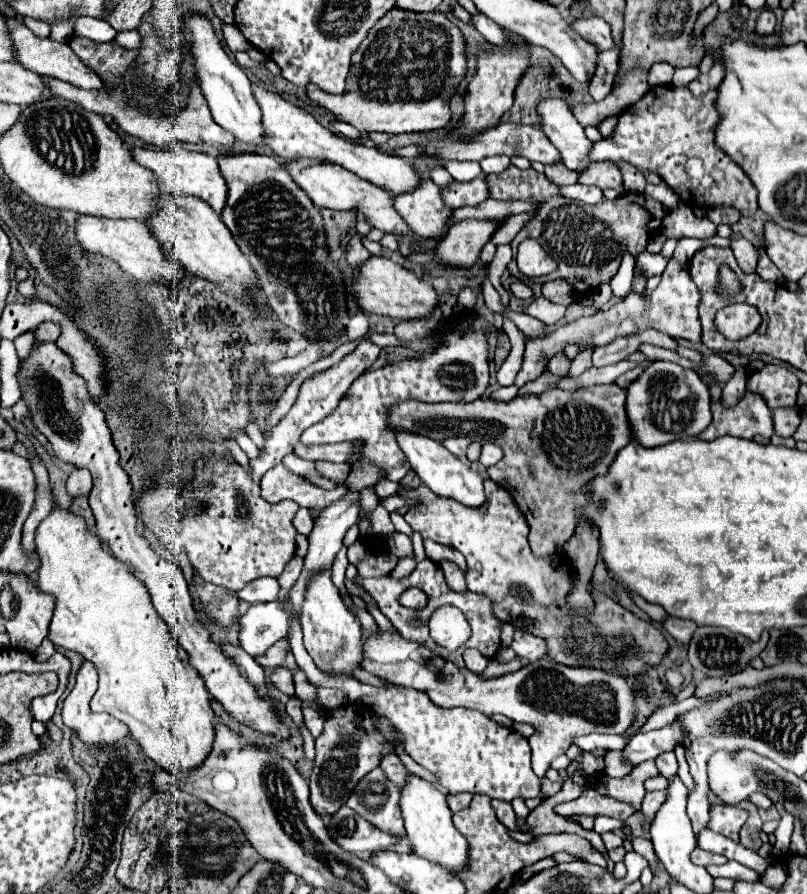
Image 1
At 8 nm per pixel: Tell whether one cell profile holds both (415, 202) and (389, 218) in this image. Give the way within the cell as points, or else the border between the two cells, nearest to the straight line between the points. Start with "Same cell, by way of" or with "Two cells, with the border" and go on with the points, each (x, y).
Two cells, with the border (394, 197), (394, 205), (397, 212), (406, 219), (411, 230), (414, 230), (419, 236), (438, 239), (438, 241)

